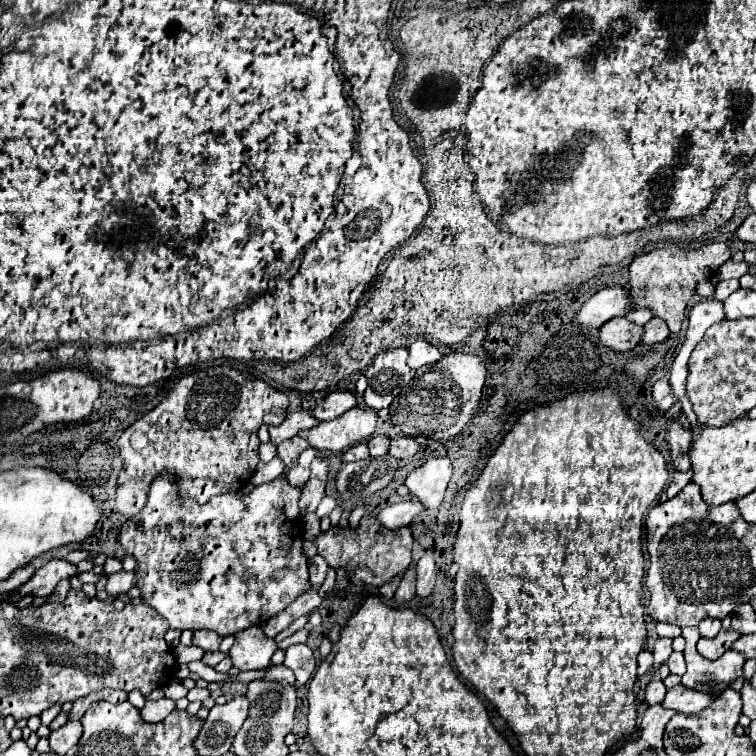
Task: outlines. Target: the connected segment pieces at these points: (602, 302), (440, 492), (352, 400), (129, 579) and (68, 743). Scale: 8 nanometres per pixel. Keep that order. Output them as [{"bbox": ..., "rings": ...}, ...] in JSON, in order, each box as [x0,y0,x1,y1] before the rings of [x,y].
[{"bbox":[574,287,630,327],"rings":[[[620,287],[600,289],[574,317],[574,327],[600,327],[608,319],[622,317],[630,307],[628,291]]]},{"bbox":[404,459,452,507],"rings":[[[432,459],[424,463],[422,467],[414,469],[404,485],[410,489],[412,495],[416,495],[426,507],[438,507],[444,499],[446,485],[452,475],[452,463],[450,459]]]},{"bbox":[314,391,356,421],"rings":[[[334,391],[320,405],[316,405],[314,417],[320,421],[332,421],[332,419],[344,415],[346,411],[350,411],[352,407],[356,407],[356,395],[354,393]]]},{"bbox":[106,571,134,597],"rings":[[[120,571],[120,573],[108,575],[108,583],[106,583],[106,593],[108,595],[116,597],[120,593],[128,593],[132,587],[134,587],[134,573]]]},{"bbox":[48,721,82,755],"rings":[[[68,721],[64,727],[50,733],[50,737],[48,737],[50,749],[58,755],[66,755],[66,751],[78,743],[80,735],[82,735],[80,721]]]}]

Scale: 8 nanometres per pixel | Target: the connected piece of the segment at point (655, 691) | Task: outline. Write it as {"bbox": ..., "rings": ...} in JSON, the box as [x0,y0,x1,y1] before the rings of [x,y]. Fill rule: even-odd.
{"bbox":[646,677,666,705],"rings":[[[654,677],[648,687],[646,687],[646,703],[648,705],[656,705],[656,703],[662,703],[664,701],[664,695],[666,695],[666,685],[660,677]]]}

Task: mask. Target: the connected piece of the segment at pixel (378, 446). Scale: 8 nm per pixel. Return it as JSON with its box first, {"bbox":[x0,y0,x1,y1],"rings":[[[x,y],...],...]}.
{"bbox":[368,435,390,457],"rings":[[[376,435],[368,441],[368,447],[370,447],[370,455],[372,457],[378,457],[378,455],[386,455],[388,453],[388,447],[390,447],[390,437],[388,435]]]}

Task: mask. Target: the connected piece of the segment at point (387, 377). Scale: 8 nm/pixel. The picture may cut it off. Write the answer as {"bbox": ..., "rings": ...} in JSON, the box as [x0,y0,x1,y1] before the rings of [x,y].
{"bbox":[364,349,414,411],"rings":[[[390,349],[382,351],[372,365],[366,367],[364,375],[368,379],[368,389],[364,391],[364,401],[368,407],[380,411],[388,407],[396,395],[410,383],[414,377],[412,367],[406,363],[408,349]]]}

